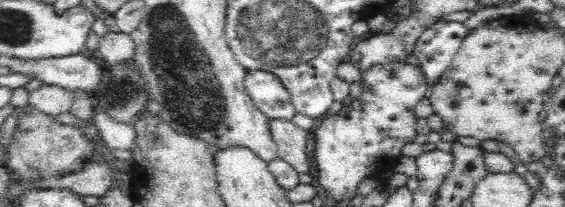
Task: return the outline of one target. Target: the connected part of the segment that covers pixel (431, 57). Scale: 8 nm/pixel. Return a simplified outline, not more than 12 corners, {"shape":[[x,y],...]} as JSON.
{"shape":[[465,23],[431,24],[417,40],[426,96],[449,68]]}

